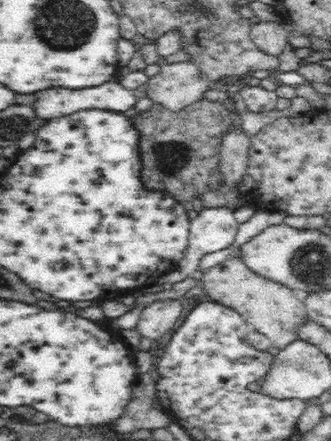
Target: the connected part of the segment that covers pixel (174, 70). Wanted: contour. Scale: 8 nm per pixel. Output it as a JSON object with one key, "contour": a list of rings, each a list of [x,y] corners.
{"contour":[[[172,63],[162,65],[160,73],[146,83],[146,95],[156,105],[170,111],[184,111],[194,103],[204,101],[204,93],[210,89],[210,79],[200,71],[196,63]]]}

